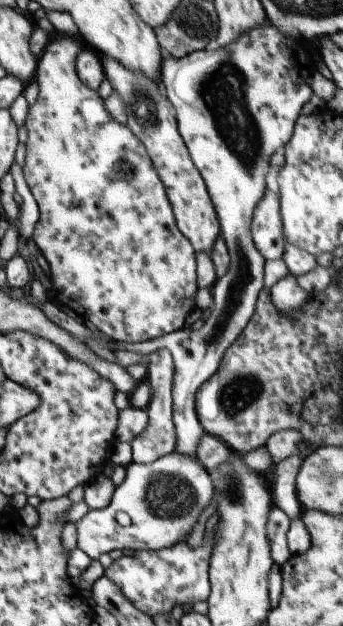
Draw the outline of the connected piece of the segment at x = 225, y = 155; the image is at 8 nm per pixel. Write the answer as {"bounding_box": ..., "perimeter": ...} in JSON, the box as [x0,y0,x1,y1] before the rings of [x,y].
{"bounding_box":[84,20,317,457],"perimeter":[[[269,20],[260,27],[242,34],[230,45],[213,46],[203,51],[195,51],[182,57],[167,57],[162,54],[160,64],[160,82],[167,98],[176,114],[177,126],[191,160],[203,177],[208,193],[210,194],[215,212],[218,216],[220,235],[225,241],[230,263],[227,272],[218,277],[211,287],[212,305],[211,314],[201,328],[181,330],[168,335],[147,340],[147,342],[125,342],[114,340],[104,335],[89,320],[84,321],[87,327],[96,336],[103,337],[107,347],[112,350],[127,350],[141,355],[150,355],[162,348],[168,348],[174,362],[174,375],[172,378],[173,422],[176,428],[176,450],[194,457],[199,439],[205,429],[199,422],[195,401],[199,387],[215,374],[219,368],[225,351],[235,342],[238,334],[247,326],[251,315],[256,309],[256,300],[264,286],[265,258],[257,250],[251,234],[251,223],[255,207],[262,200],[267,187],[265,178],[269,174],[269,159],[275,151],[291,140],[299,113],[311,95],[314,94],[307,84],[317,68],[317,56],[308,50],[303,40],[293,40],[279,29],[275,28]]]}

